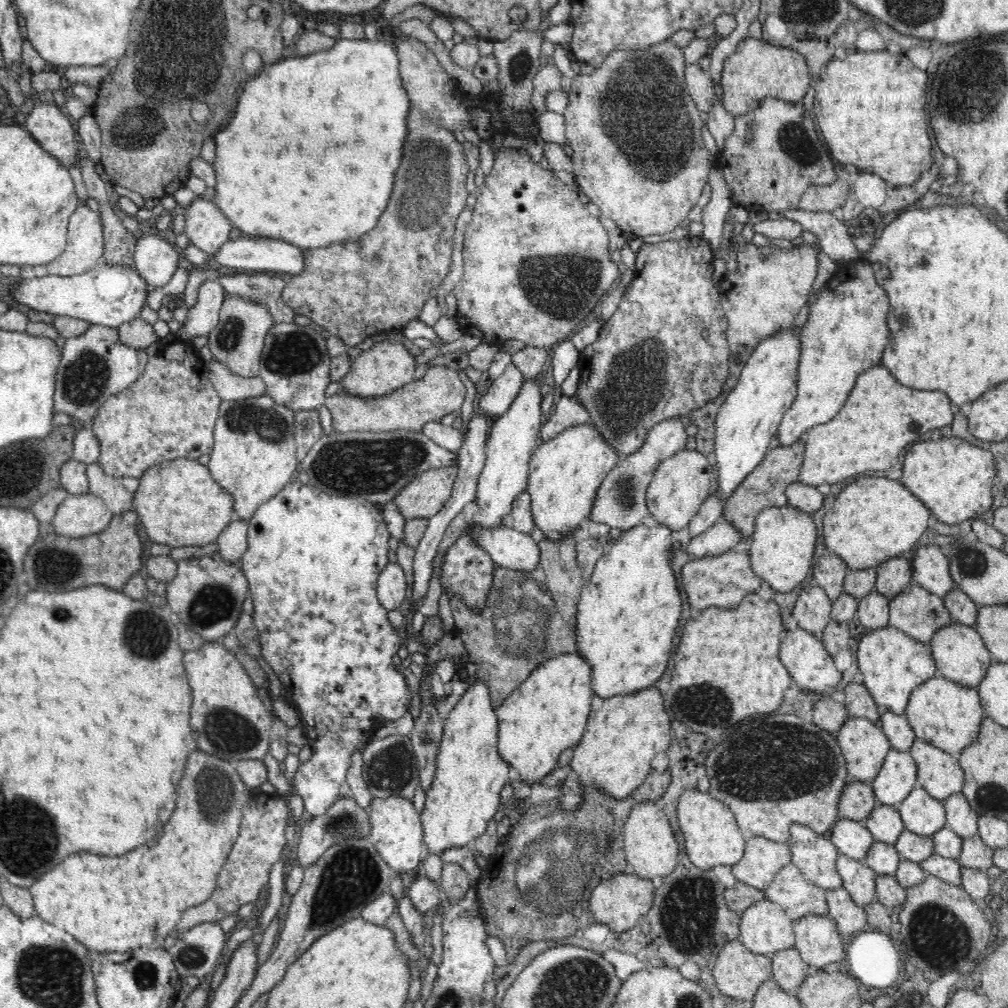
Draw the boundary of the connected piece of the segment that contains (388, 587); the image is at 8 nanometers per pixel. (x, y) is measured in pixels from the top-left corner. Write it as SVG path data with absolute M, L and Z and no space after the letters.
M394 559L388 561L380 574L376 584L378 600L387 610L398 609L406 597L406 577L403 568Z

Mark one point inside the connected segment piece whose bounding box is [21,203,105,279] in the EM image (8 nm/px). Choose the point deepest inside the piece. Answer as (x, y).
(85, 248)

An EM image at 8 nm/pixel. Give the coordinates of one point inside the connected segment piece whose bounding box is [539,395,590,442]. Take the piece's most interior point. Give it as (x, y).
(568, 412)

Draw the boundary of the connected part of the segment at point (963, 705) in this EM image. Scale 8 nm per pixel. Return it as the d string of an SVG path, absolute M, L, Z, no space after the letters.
M939 674L911 692L904 715L916 738L954 757L977 739L985 716L975 687L966 687Z

